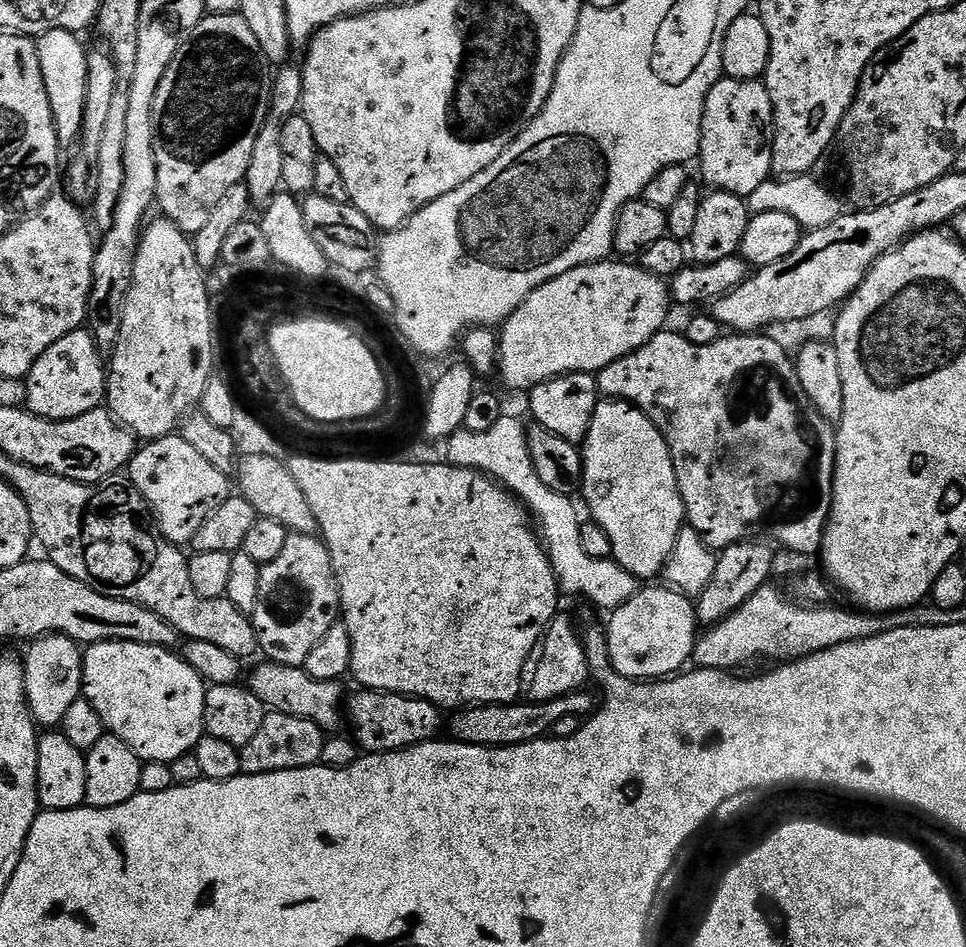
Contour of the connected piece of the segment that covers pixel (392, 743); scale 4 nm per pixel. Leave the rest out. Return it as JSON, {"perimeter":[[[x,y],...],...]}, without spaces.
{"perimeter":[[[356,690],[346,700],[346,720],[352,723],[354,739],[365,753],[373,752],[402,752],[415,744],[425,744],[427,740],[435,740],[440,732],[441,709],[428,700],[419,700],[416,696],[399,696],[393,692],[374,692],[371,690]]]}

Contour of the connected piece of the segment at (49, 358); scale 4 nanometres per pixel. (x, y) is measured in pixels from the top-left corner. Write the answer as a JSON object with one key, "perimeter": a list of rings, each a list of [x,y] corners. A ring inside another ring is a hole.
{"perimeter":[[[87,327],[75,328],[66,338],[58,338],[38,362],[29,370],[24,385],[26,386],[26,407],[28,411],[38,414],[47,420],[69,420],[78,418],[90,410],[101,407],[105,403],[108,390],[108,372],[106,371],[106,360],[102,357],[102,349],[96,345],[96,339]]]}

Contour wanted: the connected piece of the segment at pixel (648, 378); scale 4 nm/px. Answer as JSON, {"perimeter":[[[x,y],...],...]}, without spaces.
{"perimeter":[[[662,330],[654,338],[650,338],[650,342],[646,342],[646,346],[642,346],[638,350],[634,350],[630,354],[626,354],[622,358],[618,358],[618,362],[610,362],[610,366],[606,366],[598,373],[598,388],[605,397],[613,400],[624,400],[628,404],[632,404],[636,408],[641,408],[650,418],[650,422],[654,422],[654,426],[662,434],[662,438],[668,443],[668,449],[672,455],[674,462],[674,470],[678,478],[678,490],[682,494],[682,502],[684,503],[684,515],[686,517],[687,527],[695,530],[702,538],[702,542],[706,542],[706,546],[713,550],[723,550],[729,548],[732,544],[740,544],[743,540],[750,540],[759,537],[760,528],[772,528],[772,536],[784,548],[789,548],[792,552],[797,552],[800,556],[816,556],[819,553],[822,542],[824,541],[824,531],[828,525],[828,515],[832,509],[832,479],[834,478],[834,466],[836,465],[836,434],[833,425],[826,419],[822,418],[822,414],[818,414],[818,410],[814,410],[814,406],[810,402],[810,398],[806,398],[806,394],[802,390],[802,386],[796,377],[796,366],[793,357],[788,356],[788,352],[776,340],[771,340],[768,334],[724,334],[720,339],[710,342],[710,346],[694,346],[694,342],[690,342],[679,331],[668,332]]]}

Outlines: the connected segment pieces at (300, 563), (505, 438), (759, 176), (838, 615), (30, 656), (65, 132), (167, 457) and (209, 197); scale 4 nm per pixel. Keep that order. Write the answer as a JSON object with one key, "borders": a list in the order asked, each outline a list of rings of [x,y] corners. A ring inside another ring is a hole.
{"borders":[[[[289,534],[278,558],[263,565],[260,570],[258,606],[250,613],[259,651],[265,652],[271,663],[302,666],[306,658],[310,658],[310,650],[314,650],[314,646],[318,646],[320,639],[326,635],[326,630],[338,623],[340,615],[340,587],[327,544],[316,534]]],[[[505,414],[486,434],[459,431],[449,436],[446,441],[448,447],[447,463],[456,468],[473,468],[475,472],[482,472],[491,476],[496,483],[503,485],[528,509],[538,535],[552,559],[556,580],[560,583],[560,591],[565,597],[585,596],[592,604],[600,608],[614,610],[638,591],[637,577],[630,573],[615,560],[590,558],[586,550],[582,550],[580,526],[582,517],[576,513],[573,497],[554,494],[550,486],[544,485],[542,478],[534,470],[534,462],[530,458],[528,449],[528,434],[525,421],[515,420],[512,414]]],[[[763,79],[720,81],[706,94],[698,165],[709,189],[747,198],[773,175],[774,114]]],[[[767,584],[758,589],[754,595],[746,600],[734,612],[726,617],[723,622],[713,625],[704,635],[697,639],[696,649],[692,652],[692,662],[695,667],[706,669],[718,669],[720,671],[731,671],[740,664],[746,664],[758,658],[778,658],[777,660],[799,659],[810,653],[820,652],[823,649],[842,646],[842,642],[854,642],[874,638],[883,632],[898,630],[905,627],[905,617],[899,612],[887,614],[865,614],[860,610],[847,612],[844,608],[832,608],[833,606],[805,606],[801,603],[786,600],[773,585]]],[[[60,632],[33,640],[27,648],[28,653],[23,653],[22,659],[26,678],[26,698],[32,717],[37,725],[59,726],[66,709],[81,699],[84,687],[84,652],[81,645]]],[[[66,30],[44,32],[36,40],[38,66],[42,66],[42,78],[46,82],[46,94],[50,98],[50,110],[54,114],[54,126],[61,145],[68,146],[81,139],[84,131],[84,103],[86,102],[86,74],[89,49],[79,35]]],[[[178,434],[147,441],[128,463],[126,476],[148,504],[159,535],[177,546],[191,545],[198,526],[230,495],[229,473],[214,470],[214,466]]],[[[235,11],[221,16],[205,15],[198,26],[182,42],[178,54],[174,54],[174,62],[170,62],[170,70],[166,70],[166,78],[162,78],[162,86],[158,86],[158,95],[154,98],[154,158],[158,162],[158,190],[156,191],[156,204],[161,208],[163,215],[176,223],[183,232],[195,234],[206,226],[210,214],[214,214],[222,198],[234,190],[234,186],[244,183],[244,175],[250,166],[250,154],[254,154],[254,138],[264,128],[264,122],[270,115],[270,80],[264,77],[260,69],[261,61],[264,60],[262,46],[258,46],[258,38],[254,38],[250,26]]]]}

